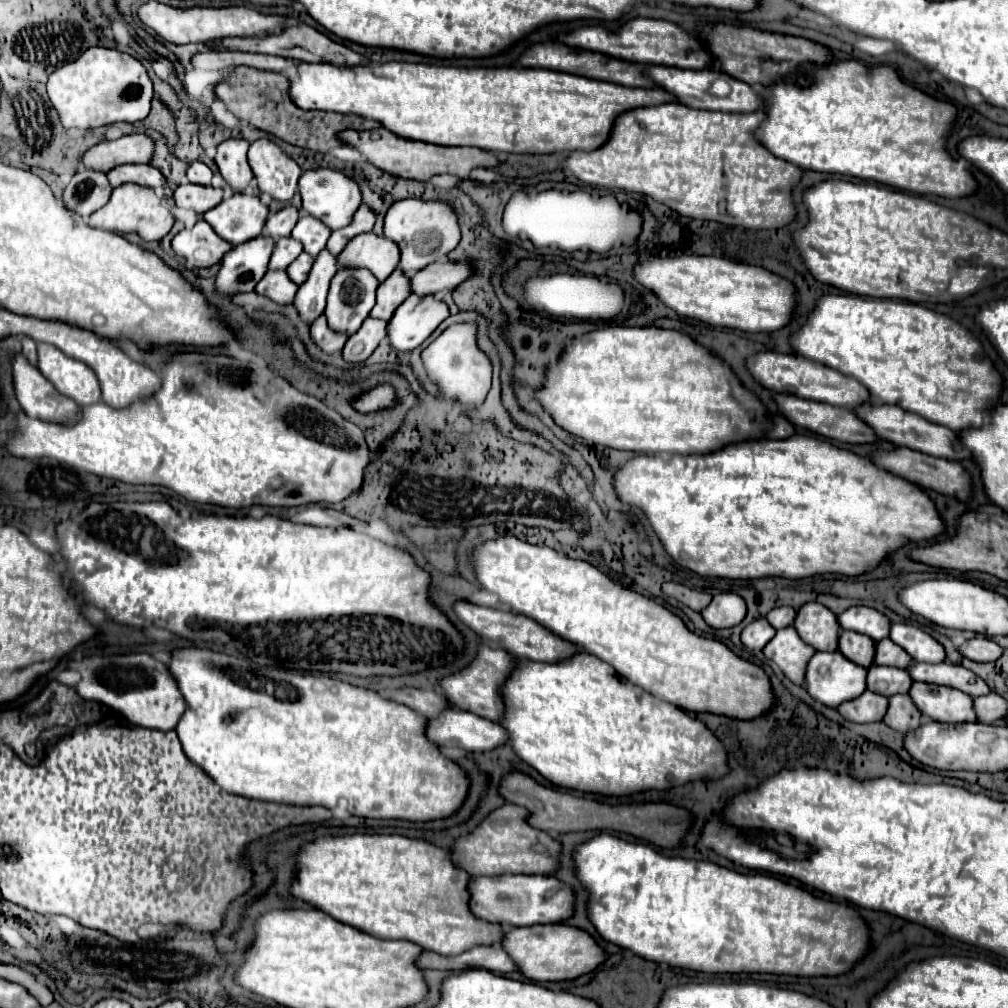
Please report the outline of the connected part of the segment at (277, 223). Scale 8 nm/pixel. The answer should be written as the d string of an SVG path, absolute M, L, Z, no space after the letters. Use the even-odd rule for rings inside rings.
M286 206L280 212L272 214L264 226L264 234L272 236L272 238L282 238L282 236L290 236L292 228L296 226L300 218L300 210L294 206Z

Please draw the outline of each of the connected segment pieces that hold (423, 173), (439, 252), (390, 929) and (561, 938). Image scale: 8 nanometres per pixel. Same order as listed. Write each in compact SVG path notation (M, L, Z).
M378 128L378 130L346 130L340 132L338 138L348 144L354 150L360 150L368 162L378 166L380 170L402 176L402 178L414 178L414 180L428 180L436 174L456 174L460 178L468 178L474 168L494 168L500 166L500 158L492 152L484 152L480 148L450 148L450 146L436 146L428 142L416 142L416 140L406 140L396 134L392 134L388 128Z
M406 198L392 204L388 210L384 220L384 236L400 246L400 268L408 276L414 276L414 272L426 268L428 264L444 262L448 258L448 252L452 252L460 242L460 224L456 212L448 202Z
M352 834L352 836L336 836L336 838L320 838L312 844L306 844L304 850L298 856L298 880L292 882L292 894L304 902L310 902L312 906L316 906L318 910L330 914L336 920L342 920L344 924L350 924L354 928L360 928L364 932L370 932L372 936L378 938L390 938L390 940L408 940L414 942L418 946L422 946L424 950L432 950L438 952L442 956L456 956L458 952L466 952L466 948L472 948L472 944L498 944L498 936L502 936L504 926L502 924L490 924L484 920L478 920L472 912L470 912L470 892L468 892L468 884L472 880L472 876L468 872L462 872L462 868L454 868L450 856L446 856L446 848L438 848L434 844L428 844L424 840L412 840L412 838L404 838L398 834Z
M548 924L528 928L512 926L504 936L502 948L512 956L520 972L536 982L574 980L578 976L594 972L606 960L606 952L596 944L596 940L586 930L568 924Z

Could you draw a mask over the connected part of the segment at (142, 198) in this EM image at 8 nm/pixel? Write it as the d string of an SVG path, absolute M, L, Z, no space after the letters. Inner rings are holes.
M122 184L114 188L106 204L106 218L90 216L90 224L112 232L138 232L144 240L152 242L152 240L160 240L170 231L174 224L174 217L162 206L162 200L154 192L154 188L142 188L138 184Z

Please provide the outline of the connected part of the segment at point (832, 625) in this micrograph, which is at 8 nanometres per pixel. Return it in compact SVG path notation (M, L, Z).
M808 602L798 610L794 628L798 630L800 638L822 652L838 650L838 636L840 624L836 616L822 604Z

